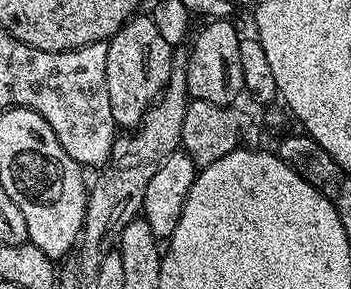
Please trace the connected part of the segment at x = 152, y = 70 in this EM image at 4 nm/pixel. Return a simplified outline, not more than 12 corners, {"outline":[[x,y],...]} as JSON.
{"outline":[[149,16],[107,42],[116,127],[134,128],[167,89],[173,47]]}

